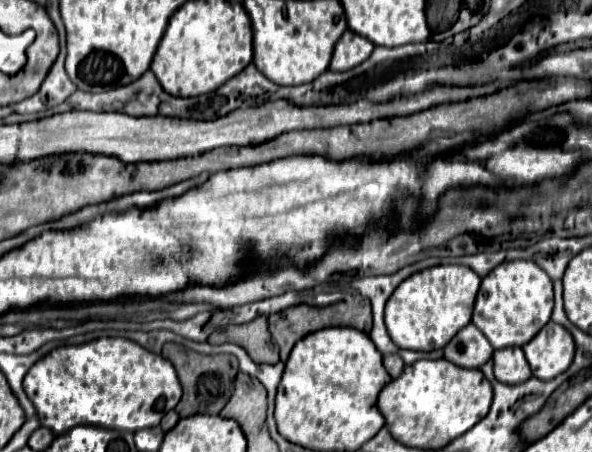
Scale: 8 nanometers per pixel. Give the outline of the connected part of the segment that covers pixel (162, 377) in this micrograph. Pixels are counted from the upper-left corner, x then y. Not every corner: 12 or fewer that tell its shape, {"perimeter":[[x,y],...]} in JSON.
{"perimeter":[[122,337],[58,347],[24,377],[40,425],[140,431],[182,389]]}

